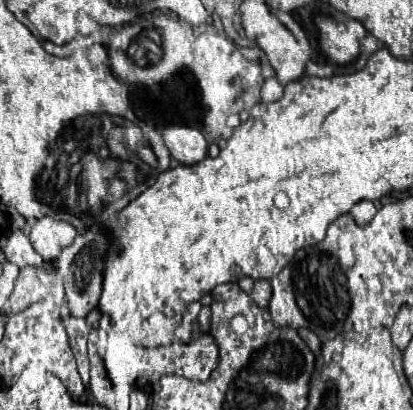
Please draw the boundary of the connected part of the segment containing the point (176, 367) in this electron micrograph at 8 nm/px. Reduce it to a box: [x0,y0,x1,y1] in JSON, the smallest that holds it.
[144,324,218,384]

